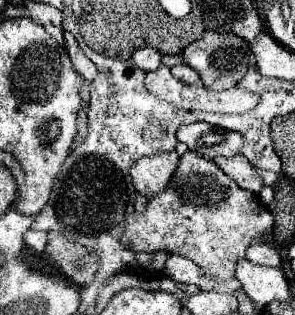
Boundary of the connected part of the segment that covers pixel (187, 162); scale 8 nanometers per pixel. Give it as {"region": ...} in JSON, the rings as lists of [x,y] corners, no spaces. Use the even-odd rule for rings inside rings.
{"region":[[[188,150],[180,158],[172,184],[156,194],[142,214],[134,214],[132,220],[128,220],[122,244],[134,252],[166,250],[186,256],[198,264],[202,272],[224,282],[234,278],[236,262],[244,258],[250,242],[270,230],[272,224],[272,214],[256,194],[242,190],[212,160]]]}

